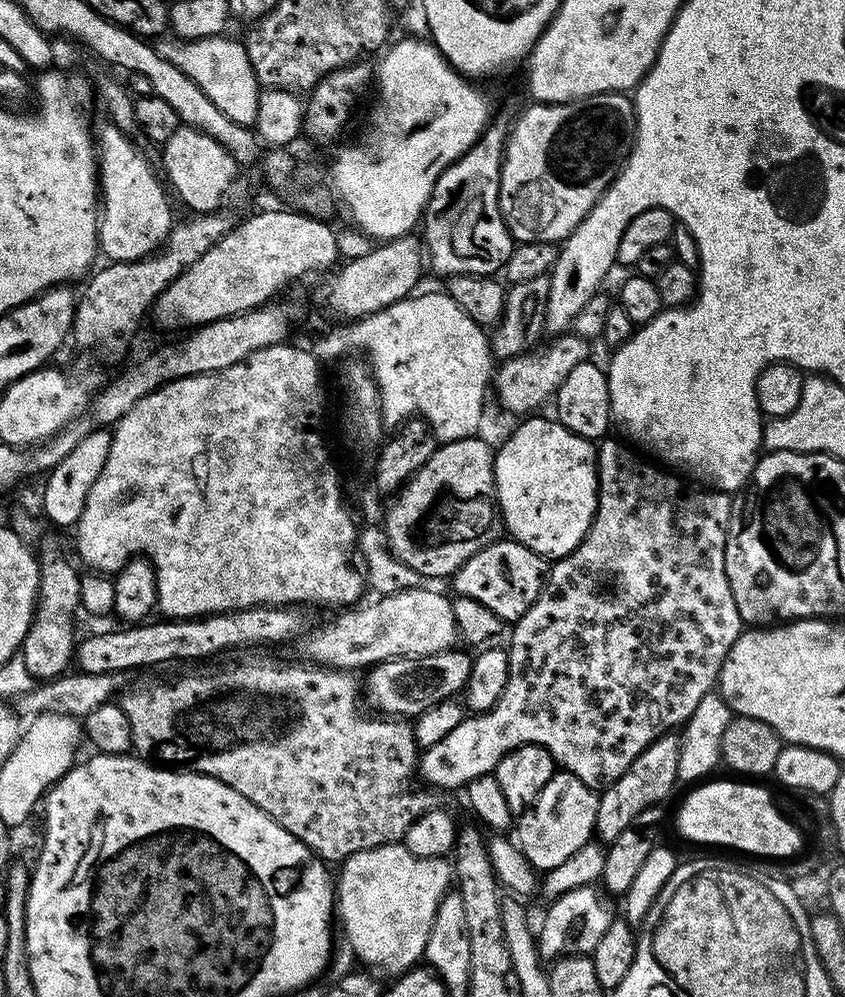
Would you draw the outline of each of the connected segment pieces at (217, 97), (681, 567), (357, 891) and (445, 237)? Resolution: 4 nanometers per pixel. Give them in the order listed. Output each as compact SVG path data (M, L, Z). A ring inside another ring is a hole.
M227 35L203 36L201 40L181 40L179 38L165 39L164 45L159 45L162 58L174 62L182 74L194 78L198 86L202 86L202 94L239 124L255 125L258 114L258 98L262 88L256 83L256 75L250 66L250 58L244 53L243 43L239 39L227 40Z
M613 438L599 441L596 454L596 470L598 473L598 499L596 517L588 528L584 540L569 556L561 556L551 565L544 581L544 588L538 598L528 607L528 612L521 620L515 621L512 632L512 645L507 645L508 681L502 698L488 712L469 715L442 742L423 749L418 760L418 776L436 788L463 789L472 780L480 776L495 773L498 762L506 753L513 752L523 744L537 744L552 755L553 760L565 772L572 772L592 789L601 787L603 776L615 778L621 776L629 766L659 736L671 733L672 728L679 729L686 725L688 719L697 710L698 704L706 700L708 691L717 687L720 671L728 651L742 631L742 621L738 614L738 606L734 602L734 594L730 590L730 582L726 578L724 555L726 554L726 538L728 526L734 515L733 497L715 487L703 488L684 476L675 476L672 472L663 472L663 467L655 468L644 460L639 460L624 444Z
M403 843L383 844L350 854L339 868L340 881L337 879L334 884L334 912L339 927L340 924L344 927L343 939L353 947L355 959L377 973L389 972L392 978L417 967L424 960L426 938L430 926L434 926L434 914L454 880L449 861L443 856L416 856Z
M489 126L476 145L458 158L438 178L422 213L422 244L433 273L447 278L454 275L495 277L510 258L514 241L500 216L500 167L504 161L505 129Z

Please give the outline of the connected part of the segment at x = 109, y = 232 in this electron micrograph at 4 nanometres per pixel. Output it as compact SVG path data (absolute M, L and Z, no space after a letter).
M104 123L101 128L98 128L98 200L102 205L99 209L100 243L98 248L103 255L104 252L108 255L109 261L141 260L144 256L153 255L172 233L174 217L172 217L172 208L168 205L169 193L162 180L160 185L159 178L143 157L141 149L124 136L122 130L118 130L115 124Z

